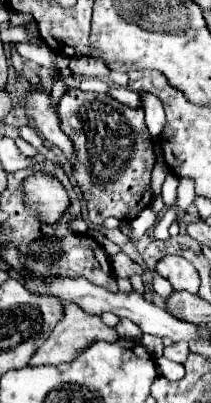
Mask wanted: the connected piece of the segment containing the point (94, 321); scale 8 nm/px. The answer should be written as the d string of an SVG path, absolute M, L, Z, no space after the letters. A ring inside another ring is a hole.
M65 304L65 318L57 324L57 328L49 334L49 338L45 340L45 344L33 354L31 358L31 364L33 366L45 366L45 364L51 364L51 366L57 366L57 364L63 364L63 362L71 362L73 358L77 358L79 352L83 352L89 344L97 342L97 340L105 340L105 342L115 342L119 336L115 332L115 328L111 326L105 326L101 322L99 316L91 316L91 314L85 314L77 304Z

